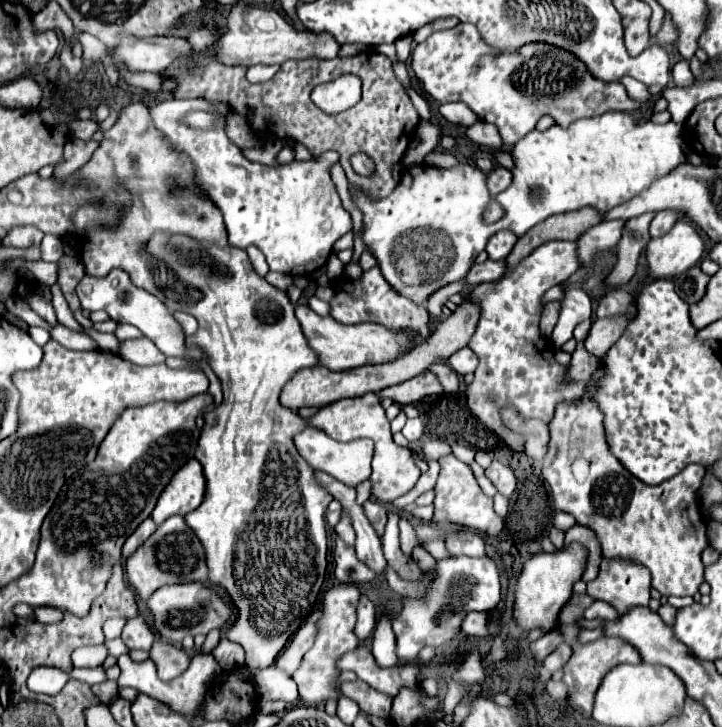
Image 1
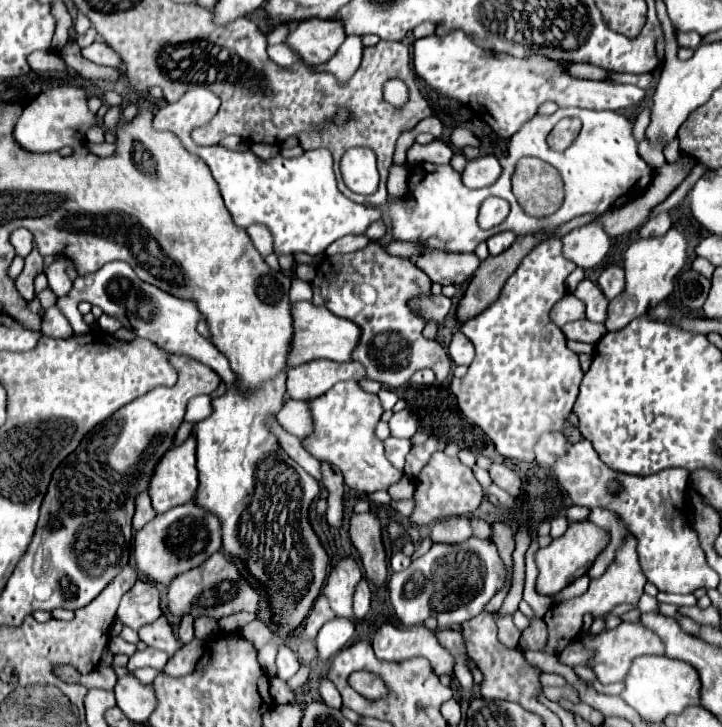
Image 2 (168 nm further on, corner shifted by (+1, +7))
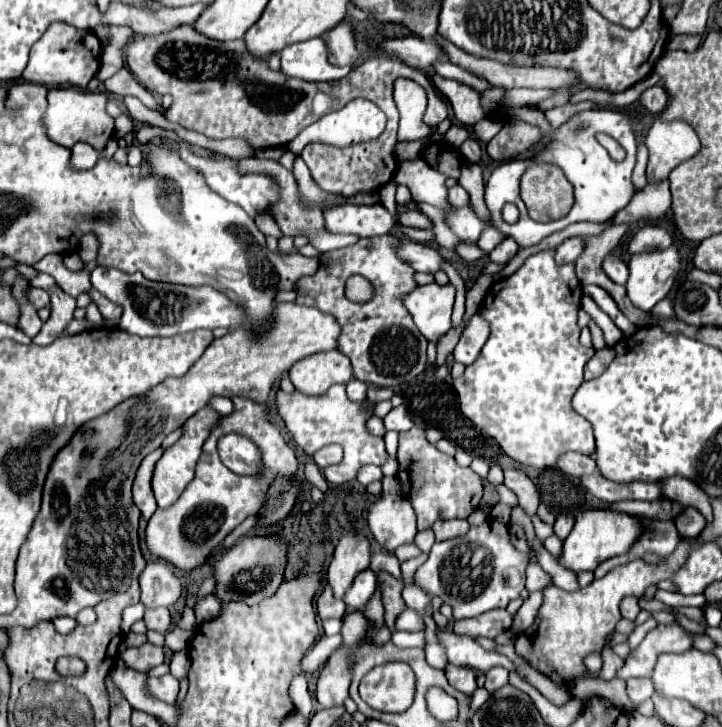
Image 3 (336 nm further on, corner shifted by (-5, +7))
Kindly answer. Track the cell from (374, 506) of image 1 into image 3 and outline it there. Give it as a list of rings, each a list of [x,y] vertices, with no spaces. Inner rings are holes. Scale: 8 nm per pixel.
[[[377,572],[377,580],[381,582],[381,590],[383,590],[383,606],[385,606],[385,626],[393,632],[395,630],[395,620],[397,616],[407,608],[405,600],[401,598],[401,590],[403,590],[403,582],[399,582],[397,578],[393,578],[387,572]]]

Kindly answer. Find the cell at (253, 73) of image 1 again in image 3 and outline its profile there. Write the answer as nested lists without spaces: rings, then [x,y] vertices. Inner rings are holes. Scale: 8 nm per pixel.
[[[313,38],[285,48],[281,52],[281,70],[285,76],[295,76],[307,82],[319,82],[319,80],[341,80],[349,74],[351,68],[329,64],[325,40]]]

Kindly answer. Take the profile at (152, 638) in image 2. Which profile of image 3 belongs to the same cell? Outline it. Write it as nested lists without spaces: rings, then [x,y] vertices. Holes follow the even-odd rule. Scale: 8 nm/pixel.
[[[151,608],[145,612],[145,624],[147,628],[153,628],[161,634],[167,634],[167,630],[171,628],[171,616],[167,608]]]

